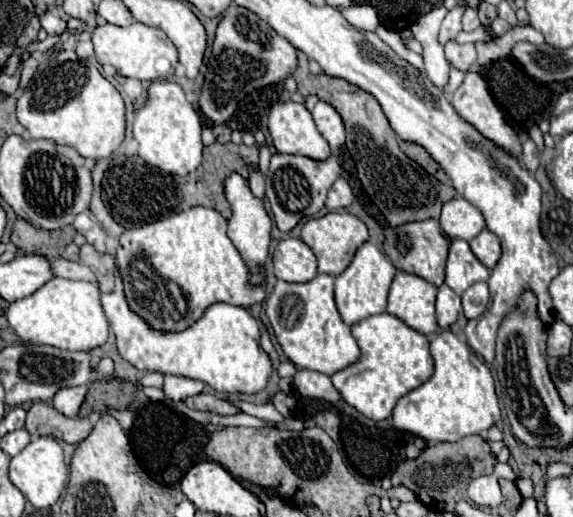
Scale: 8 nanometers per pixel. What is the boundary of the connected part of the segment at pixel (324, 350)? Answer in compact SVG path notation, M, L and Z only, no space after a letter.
M316 274L312 280L302 284L278 280L266 300L266 316L282 352L298 368L332 376L332 372L338 372L360 358L360 348L350 332L350 326L342 322L336 310L334 276L330 274Z

